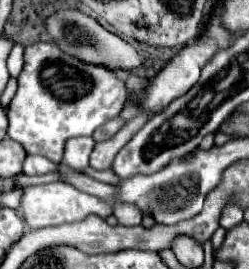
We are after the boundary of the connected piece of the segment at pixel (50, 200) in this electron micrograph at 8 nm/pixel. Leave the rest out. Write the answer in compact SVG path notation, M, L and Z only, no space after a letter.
M56 181L56 183L48 183L48 185L26 187L20 211L32 229L42 229L42 227L50 227L50 225L76 223L76 221L86 219L88 215L98 215L102 219L108 219L114 213L114 205L110 205L98 197L92 197L88 193L82 193L76 187L70 187L68 183Z

